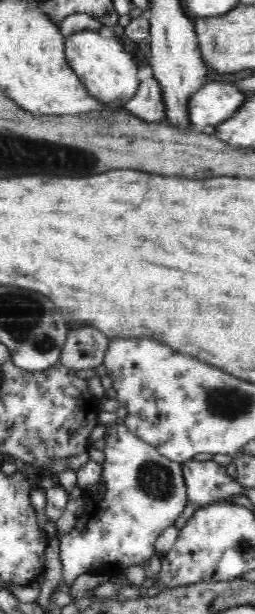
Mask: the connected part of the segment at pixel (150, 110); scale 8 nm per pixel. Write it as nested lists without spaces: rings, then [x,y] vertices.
[[[154,76],[141,81],[135,96],[126,103],[124,109],[136,118],[150,123],[164,120],[166,106],[164,106],[160,82]]]

